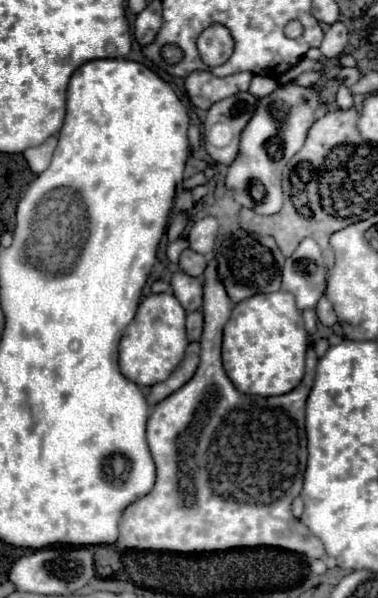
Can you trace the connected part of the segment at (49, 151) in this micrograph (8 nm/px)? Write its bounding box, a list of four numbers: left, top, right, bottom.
[23,137,57,175]

